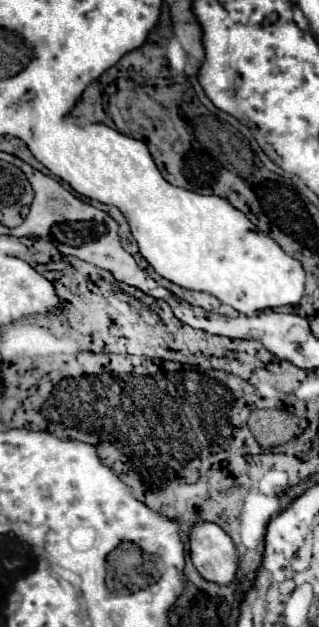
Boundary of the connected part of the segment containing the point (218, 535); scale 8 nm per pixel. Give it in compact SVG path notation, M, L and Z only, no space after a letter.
M196 522L188 534L190 558L202 578L230 584L236 574L236 550L230 536L212 522Z

